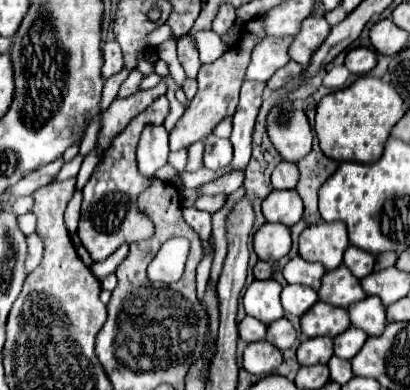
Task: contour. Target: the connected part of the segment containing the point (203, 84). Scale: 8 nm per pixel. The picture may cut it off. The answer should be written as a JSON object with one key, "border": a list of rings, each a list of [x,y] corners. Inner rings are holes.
{"border":[[[254,18],[246,24],[242,38],[240,38],[240,48],[238,50],[228,50],[222,58],[218,58],[212,64],[204,64],[198,72],[198,92],[194,100],[186,106],[184,116],[176,122],[174,130],[170,132],[170,150],[180,150],[186,148],[196,141],[202,140],[210,135],[214,126],[224,118],[236,112],[238,106],[238,94],[240,94],[240,84],[244,82],[244,72],[250,62],[250,52],[252,48],[266,36],[262,28],[262,18]]]}

